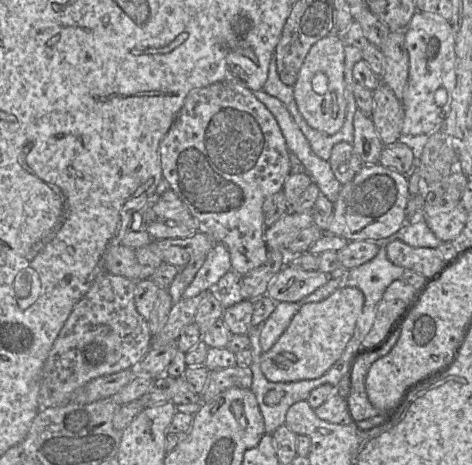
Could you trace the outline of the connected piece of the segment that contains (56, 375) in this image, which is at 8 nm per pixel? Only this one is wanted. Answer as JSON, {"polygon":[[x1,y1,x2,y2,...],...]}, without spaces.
{"polygon":[[104,272,76,304,43,365,39,391,41,408,62,405,86,383,131,369,145,357,151,348,152,335,148,322,135,307,136,283]]}

